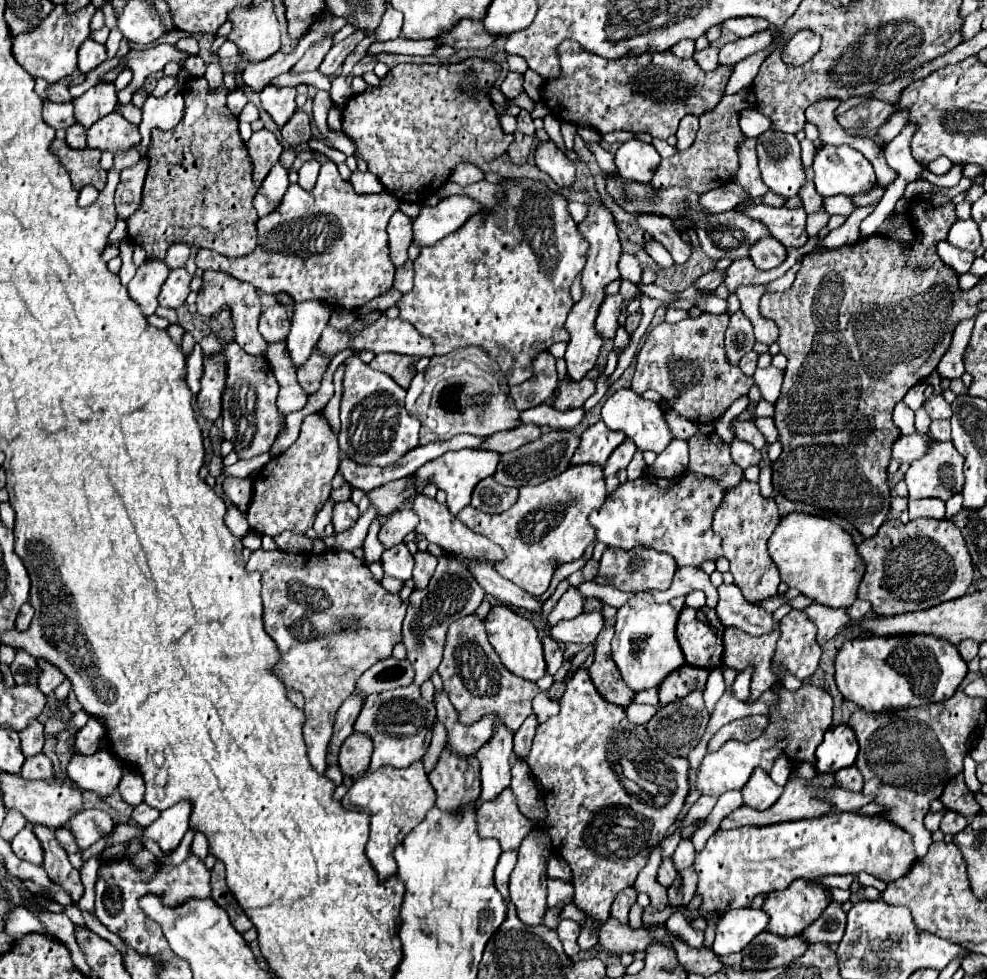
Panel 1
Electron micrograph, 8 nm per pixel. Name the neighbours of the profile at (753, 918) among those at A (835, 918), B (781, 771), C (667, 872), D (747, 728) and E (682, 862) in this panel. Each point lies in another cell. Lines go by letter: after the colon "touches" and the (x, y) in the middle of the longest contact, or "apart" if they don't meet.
A: apart
B: apart
C: apart
D: apart
E: apart

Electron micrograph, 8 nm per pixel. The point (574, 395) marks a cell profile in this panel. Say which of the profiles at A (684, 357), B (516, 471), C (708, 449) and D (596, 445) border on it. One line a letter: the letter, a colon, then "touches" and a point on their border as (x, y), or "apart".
A: apart
B: apart
C: apart
D: apart

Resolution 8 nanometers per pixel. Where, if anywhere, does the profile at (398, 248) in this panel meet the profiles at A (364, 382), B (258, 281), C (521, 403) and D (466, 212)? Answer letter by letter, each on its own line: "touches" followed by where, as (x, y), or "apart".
A: apart
B: touches (387, 239)
C: apart
D: touches (412, 231)

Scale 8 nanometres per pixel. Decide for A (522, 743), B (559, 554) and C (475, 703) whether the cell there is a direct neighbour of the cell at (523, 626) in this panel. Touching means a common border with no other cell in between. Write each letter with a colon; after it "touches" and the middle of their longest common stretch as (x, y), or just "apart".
A: apart
B: apart
C: touches (500, 658)

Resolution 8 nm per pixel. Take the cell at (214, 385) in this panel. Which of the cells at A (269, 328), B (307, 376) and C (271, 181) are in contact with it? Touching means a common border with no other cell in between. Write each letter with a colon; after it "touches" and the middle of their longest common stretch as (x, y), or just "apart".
A: apart
B: apart
C: apart

